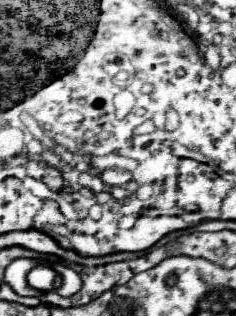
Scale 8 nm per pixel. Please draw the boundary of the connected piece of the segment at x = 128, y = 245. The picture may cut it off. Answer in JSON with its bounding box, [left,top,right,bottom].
[109,216,185,254]

